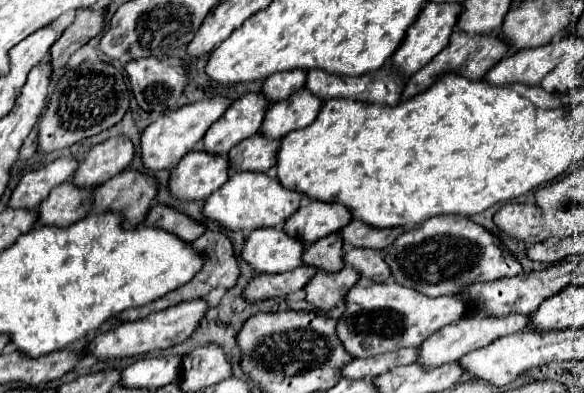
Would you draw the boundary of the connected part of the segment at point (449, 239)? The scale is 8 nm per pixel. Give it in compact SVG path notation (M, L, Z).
M438 215L420 227L400 235L392 247L386 247L386 263L398 283L426 293L428 297L456 295L478 281L496 281L522 273L522 265L512 253L502 249L500 239L482 225L462 215Z

